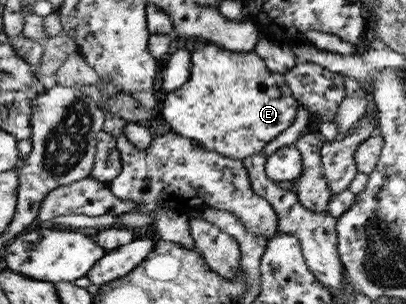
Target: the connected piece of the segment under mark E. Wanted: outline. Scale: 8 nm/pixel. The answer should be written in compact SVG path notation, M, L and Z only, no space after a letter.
M206 42L192 51L192 72L188 83L167 93L161 113L173 132L197 140L208 150L243 161L249 156L261 154L277 136L292 127L299 109L300 103L293 97L292 88L284 75L272 73L260 55L253 51L239 53Z

